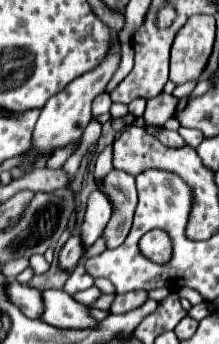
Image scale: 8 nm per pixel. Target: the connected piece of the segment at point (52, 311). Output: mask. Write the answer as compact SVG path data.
M43 290L41 320L57 328L93 328L97 322L89 316L87 308L63 290Z

